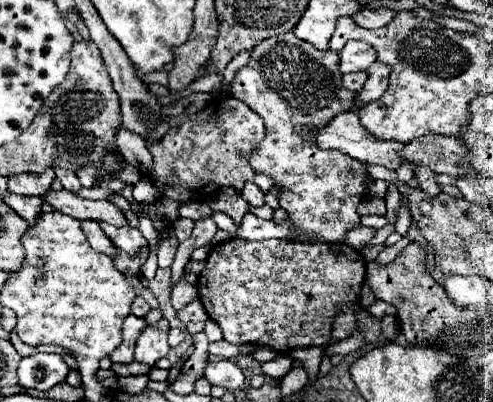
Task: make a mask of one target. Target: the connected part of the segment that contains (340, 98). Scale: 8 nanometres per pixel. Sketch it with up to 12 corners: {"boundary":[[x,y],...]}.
{"boundary":[[252,48],[230,96],[266,124],[256,172],[304,242],[360,224],[366,166],[292,132],[352,108],[338,54]]}

